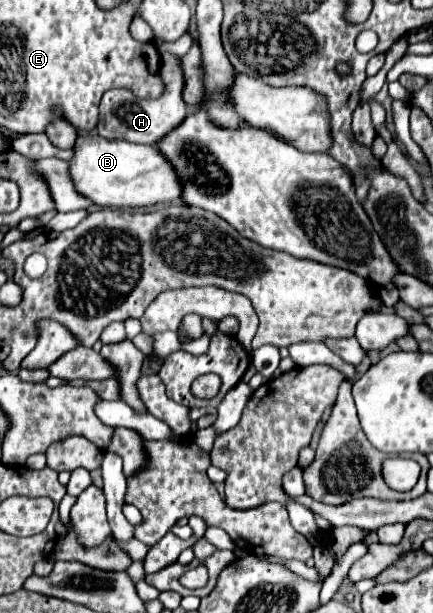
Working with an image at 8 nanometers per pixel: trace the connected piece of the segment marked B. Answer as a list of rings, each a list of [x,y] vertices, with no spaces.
[[[98,135],[76,139],[76,155],[70,161],[74,187],[84,197],[90,197],[100,207],[138,209],[158,203],[176,201],[182,197],[182,181],[174,173],[174,165],[158,153],[156,147],[136,145],[128,141],[108,141]]]

